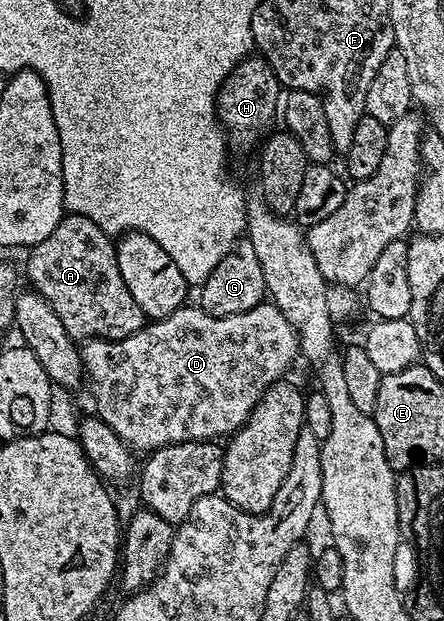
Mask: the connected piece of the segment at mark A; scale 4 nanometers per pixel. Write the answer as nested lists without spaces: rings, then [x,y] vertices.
[[[65,215],[58,226],[54,226],[54,234],[50,234],[46,242],[33,246],[27,256],[31,291],[51,306],[54,314],[62,320],[62,326],[66,326],[66,334],[70,334],[72,340],[121,340],[130,338],[130,334],[146,326],[144,311],[138,306],[138,302],[134,302],[130,290],[126,290],[126,282],[122,282],[113,237],[103,232],[90,218]]]

